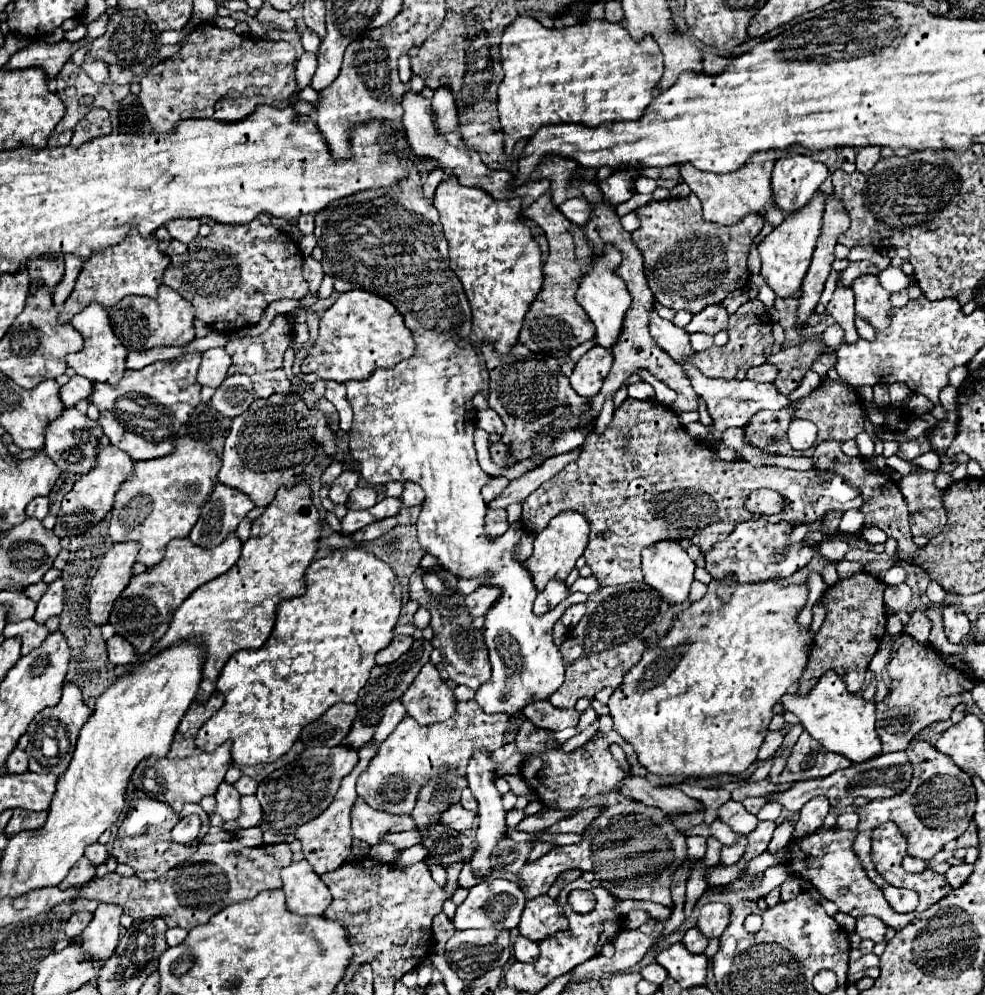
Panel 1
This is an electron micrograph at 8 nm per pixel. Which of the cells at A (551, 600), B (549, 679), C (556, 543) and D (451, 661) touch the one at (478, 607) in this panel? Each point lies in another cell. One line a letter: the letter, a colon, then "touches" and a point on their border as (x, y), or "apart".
A: apart
B: touches (496, 600)
C: apart
D: touches (467, 607)

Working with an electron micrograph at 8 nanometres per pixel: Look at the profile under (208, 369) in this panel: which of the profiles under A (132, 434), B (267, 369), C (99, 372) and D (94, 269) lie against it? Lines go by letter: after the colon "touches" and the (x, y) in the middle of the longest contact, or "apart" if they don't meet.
A: touches (198, 370)
B: touches (231, 359)
C: apart
D: apart

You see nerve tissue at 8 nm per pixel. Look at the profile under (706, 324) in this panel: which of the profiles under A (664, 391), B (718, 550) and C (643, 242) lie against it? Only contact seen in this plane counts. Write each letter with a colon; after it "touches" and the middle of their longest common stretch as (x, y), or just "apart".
A: apart
B: apart
C: touches (707, 307)

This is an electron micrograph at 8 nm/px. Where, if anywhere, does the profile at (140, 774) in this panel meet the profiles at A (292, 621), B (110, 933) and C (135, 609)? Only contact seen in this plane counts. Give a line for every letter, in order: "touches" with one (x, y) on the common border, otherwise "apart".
A: touches (219, 746)
B: apart
C: apart

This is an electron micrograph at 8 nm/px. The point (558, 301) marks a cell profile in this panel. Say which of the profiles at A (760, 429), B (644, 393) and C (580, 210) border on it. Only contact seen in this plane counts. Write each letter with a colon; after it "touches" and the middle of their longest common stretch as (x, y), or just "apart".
A: apart
B: apart
C: touches (569, 219)

